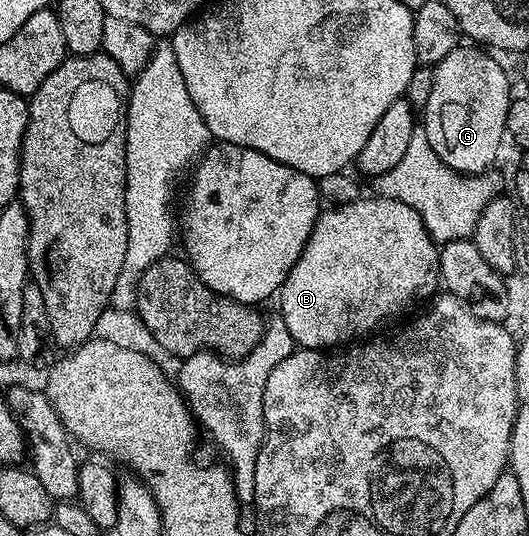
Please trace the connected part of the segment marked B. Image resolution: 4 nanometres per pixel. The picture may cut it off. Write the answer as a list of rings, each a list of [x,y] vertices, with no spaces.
[[[371,194],[368,200],[360,198],[355,201],[349,201],[347,204],[331,206],[327,209],[320,211],[317,222],[311,231],[309,242],[301,254],[301,258],[297,258],[293,270],[288,274],[287,280],[280,286],[277,293],[277,301],[279,300],[278,315],[282,316],[285,326],[289,326],[289,334],[293,334],[296,345],[299,348],[331,350],[336,346],[347,346],[352,342],[358,341],[360,338],[370,337],[374,333],[371,332],[374,328],[381,327],[386,320],[391,320],[398,312],[405,311],[414,300],[424,299],[423,301],[426,301],[428,298],[434,297],[441,284],[439,279],[440,245],[431,239],[431,235],[427,233],[427,227],[421,218],[421,214],[417,214],[417,210],[413,210],[413,206],[405,206],[405,202],[397,202],[393,198]]]

